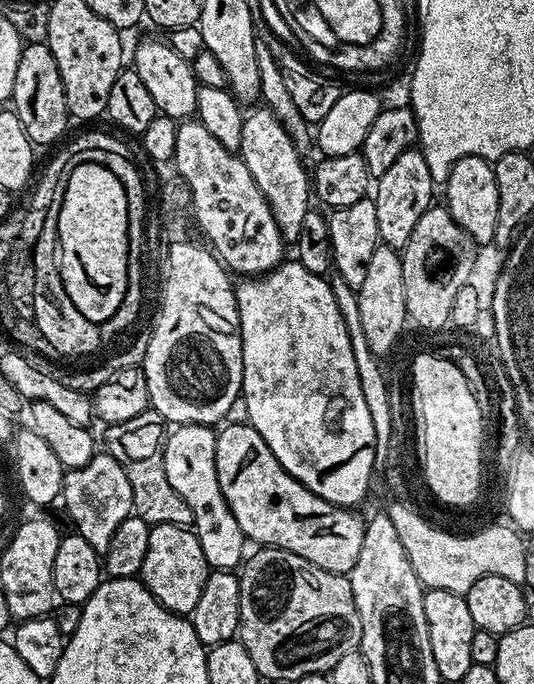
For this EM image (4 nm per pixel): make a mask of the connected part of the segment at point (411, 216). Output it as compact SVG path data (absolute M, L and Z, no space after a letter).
M410 147L398 154L398 158L394 158L390 170L386 170L386 174L382 174L374 184L381 244L387 248L404 249L406 242L410 242L410 234L414 234L414 226L418 226L418 218L422 218L422 214L433 207L432 191L434 185L430 178L430 166L423 152Z

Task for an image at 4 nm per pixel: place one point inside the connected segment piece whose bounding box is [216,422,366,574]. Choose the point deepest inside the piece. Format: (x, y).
(272, 507)

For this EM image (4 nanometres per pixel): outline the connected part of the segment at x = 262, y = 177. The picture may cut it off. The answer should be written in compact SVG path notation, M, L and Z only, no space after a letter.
M256 108L245 115L238 155L246 170L250 170L250 178L254 178L258 190L262 190L274 214L274 222L278 222L280 237L285 242L295 242L310 209L310 172L304 169L291 134L280 125L279 118L270 109Z

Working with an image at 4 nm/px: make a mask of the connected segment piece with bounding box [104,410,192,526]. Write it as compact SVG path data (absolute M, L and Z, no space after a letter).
M154 411L138 414L138 418L130 418L130 422L113 424L107 429L104 440L107 451L126 470L126 478L130 478L132 506L135 515L144 519L147 524L183 524L191 525L190 506L178 498L178 490L170 486L164 469L164 441L166 439L166 422Z

